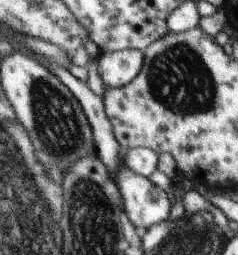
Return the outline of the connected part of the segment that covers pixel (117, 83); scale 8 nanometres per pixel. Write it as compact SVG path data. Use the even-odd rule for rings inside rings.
M136 48L103 53L100 71L107 87L121 88L134 82L143 73L146 59L146 52Z

